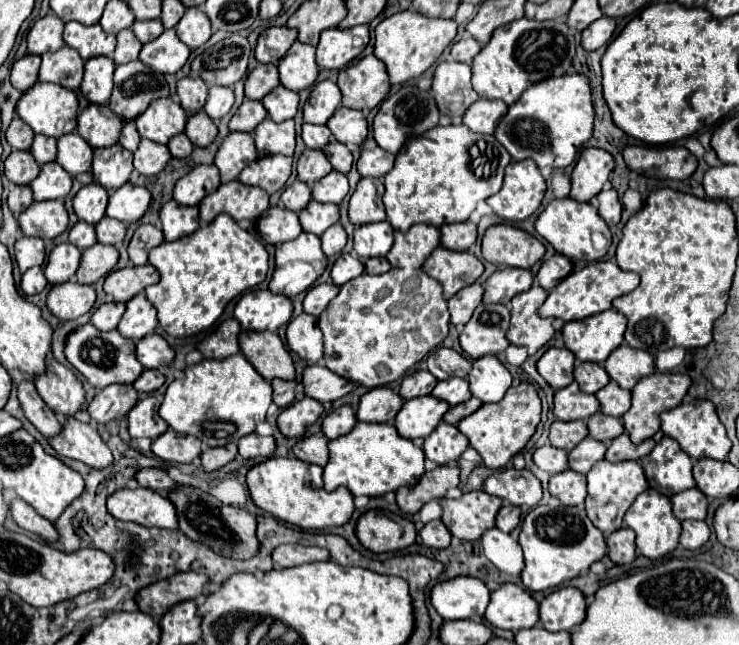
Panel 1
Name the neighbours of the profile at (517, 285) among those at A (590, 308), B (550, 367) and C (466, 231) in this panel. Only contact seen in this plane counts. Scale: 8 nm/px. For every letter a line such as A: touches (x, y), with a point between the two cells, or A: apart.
A: apart
B: apart
C: apart

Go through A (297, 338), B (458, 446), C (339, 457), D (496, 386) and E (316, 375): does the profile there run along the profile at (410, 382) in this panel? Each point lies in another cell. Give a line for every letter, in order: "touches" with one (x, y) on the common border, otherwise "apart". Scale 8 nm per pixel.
A: apart
B: apart
C: apart
D: apart
E: apart

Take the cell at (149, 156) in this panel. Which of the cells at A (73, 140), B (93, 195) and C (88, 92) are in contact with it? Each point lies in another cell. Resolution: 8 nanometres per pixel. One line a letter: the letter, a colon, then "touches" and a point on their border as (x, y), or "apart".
A: apart
B: apart
C: apart

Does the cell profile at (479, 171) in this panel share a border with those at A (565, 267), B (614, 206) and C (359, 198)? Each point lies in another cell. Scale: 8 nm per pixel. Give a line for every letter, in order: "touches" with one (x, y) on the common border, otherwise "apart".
A: apart
B: apart
C: touches (382, 198)

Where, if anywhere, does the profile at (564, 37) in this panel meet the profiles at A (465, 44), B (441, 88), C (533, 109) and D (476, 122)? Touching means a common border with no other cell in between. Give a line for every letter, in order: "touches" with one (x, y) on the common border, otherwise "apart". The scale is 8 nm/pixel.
A: touches (478, 53)
B: touches (472, 85)
C: touches (537, 82)
D: touches (495, 99)

